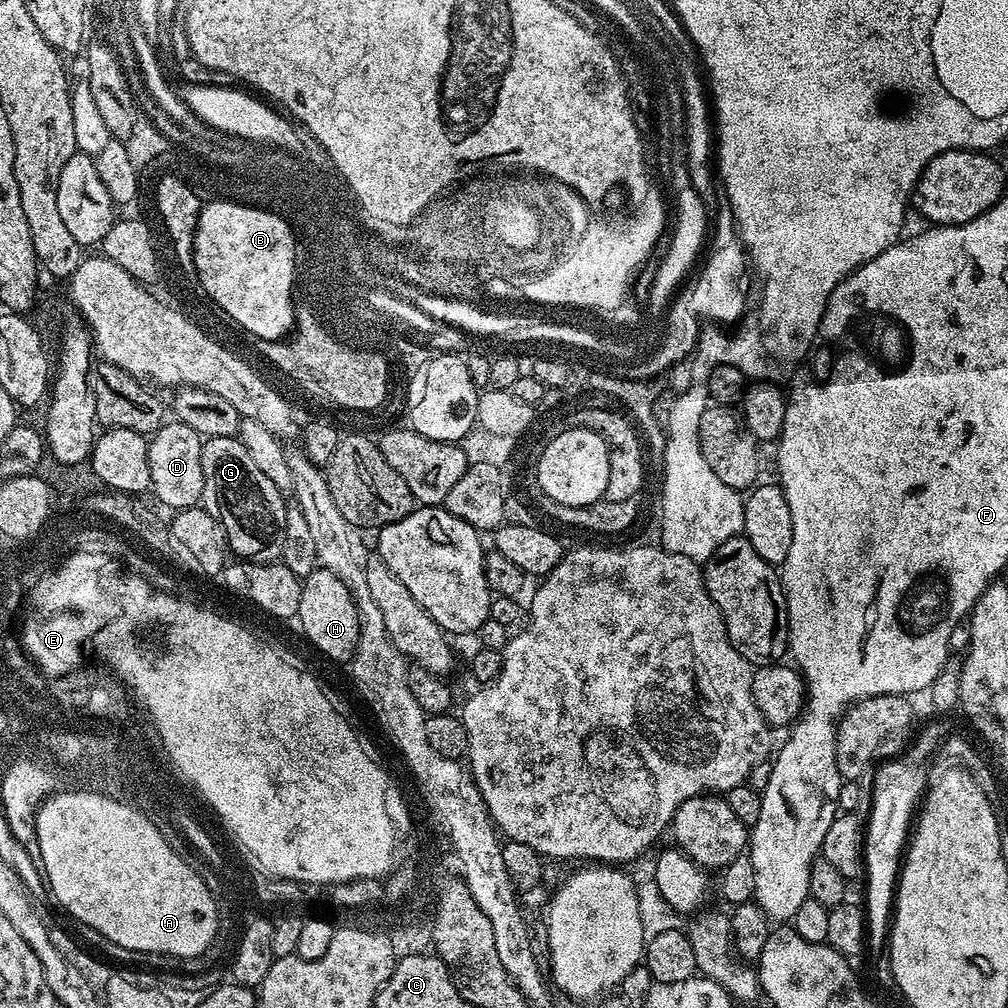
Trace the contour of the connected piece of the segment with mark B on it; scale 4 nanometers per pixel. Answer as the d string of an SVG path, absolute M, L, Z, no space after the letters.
M214 206L204 211L204 215L198 218L198 226L194 234L194 246L192 247L192 264L199 280L199 286L204 289L205 294L222 308L250 335L266 340L277 340L287 337L293 331L294 321L292 318L292 280L288 272L292 272L292 240L288 240L288 228L276 220L276 216L264 216L264 212L248 212L248 208L232 208L231 206Z

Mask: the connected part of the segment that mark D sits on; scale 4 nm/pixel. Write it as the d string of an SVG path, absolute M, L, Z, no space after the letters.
M179 422L161 423L148 440L150 492L171 510L197 507L204 498L202 478L202 437L188 425Z

